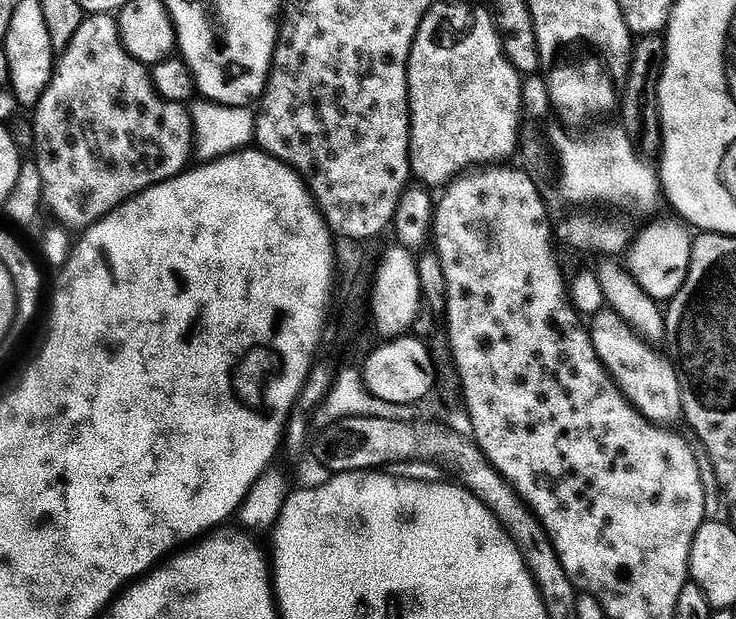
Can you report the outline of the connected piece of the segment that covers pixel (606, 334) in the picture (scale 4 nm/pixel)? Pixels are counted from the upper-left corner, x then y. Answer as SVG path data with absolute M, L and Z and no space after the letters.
M601 310L591 317L592 345L604 368L616 385L624 391L628 401L648 420L665 426L676 426L684 415L682 394L676 366L667 355L655 352L653 345L640 335L616 312Z

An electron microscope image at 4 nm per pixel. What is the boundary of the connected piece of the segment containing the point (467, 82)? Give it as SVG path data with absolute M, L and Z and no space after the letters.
M433 3L431 10L422 18L422 26L418 26L417 36L413 39L413 46L409 54L408 64L408 98L409 98L409 162L411 175L421 185L429 189L443 189L453 180L465 175L469 170L479 169L481 166L496 166L507 156L515 157L518 152L518 139L521 137L522 121L520 122L520 106L524 106L526 97L523 94L524 84L515 66L504 56L504 47L500 33L496 31L494 16L484 8L471 8L468 4L440 4Z

